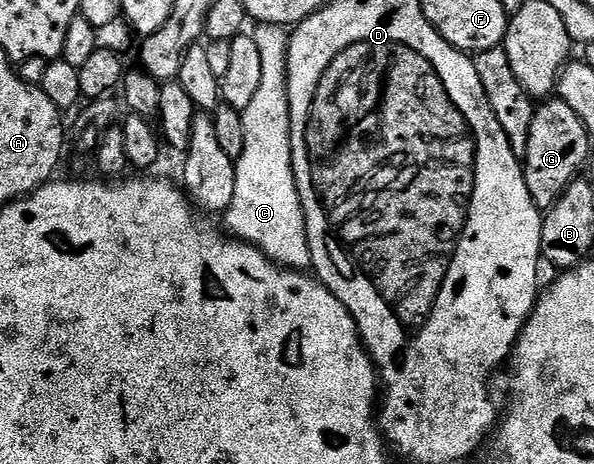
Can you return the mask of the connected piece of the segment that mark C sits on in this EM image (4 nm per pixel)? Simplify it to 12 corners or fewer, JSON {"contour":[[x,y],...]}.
{"contour":[[255,24],[260,87],[229,236],[283,269],[311,268],[292,167],[290,33]]}

